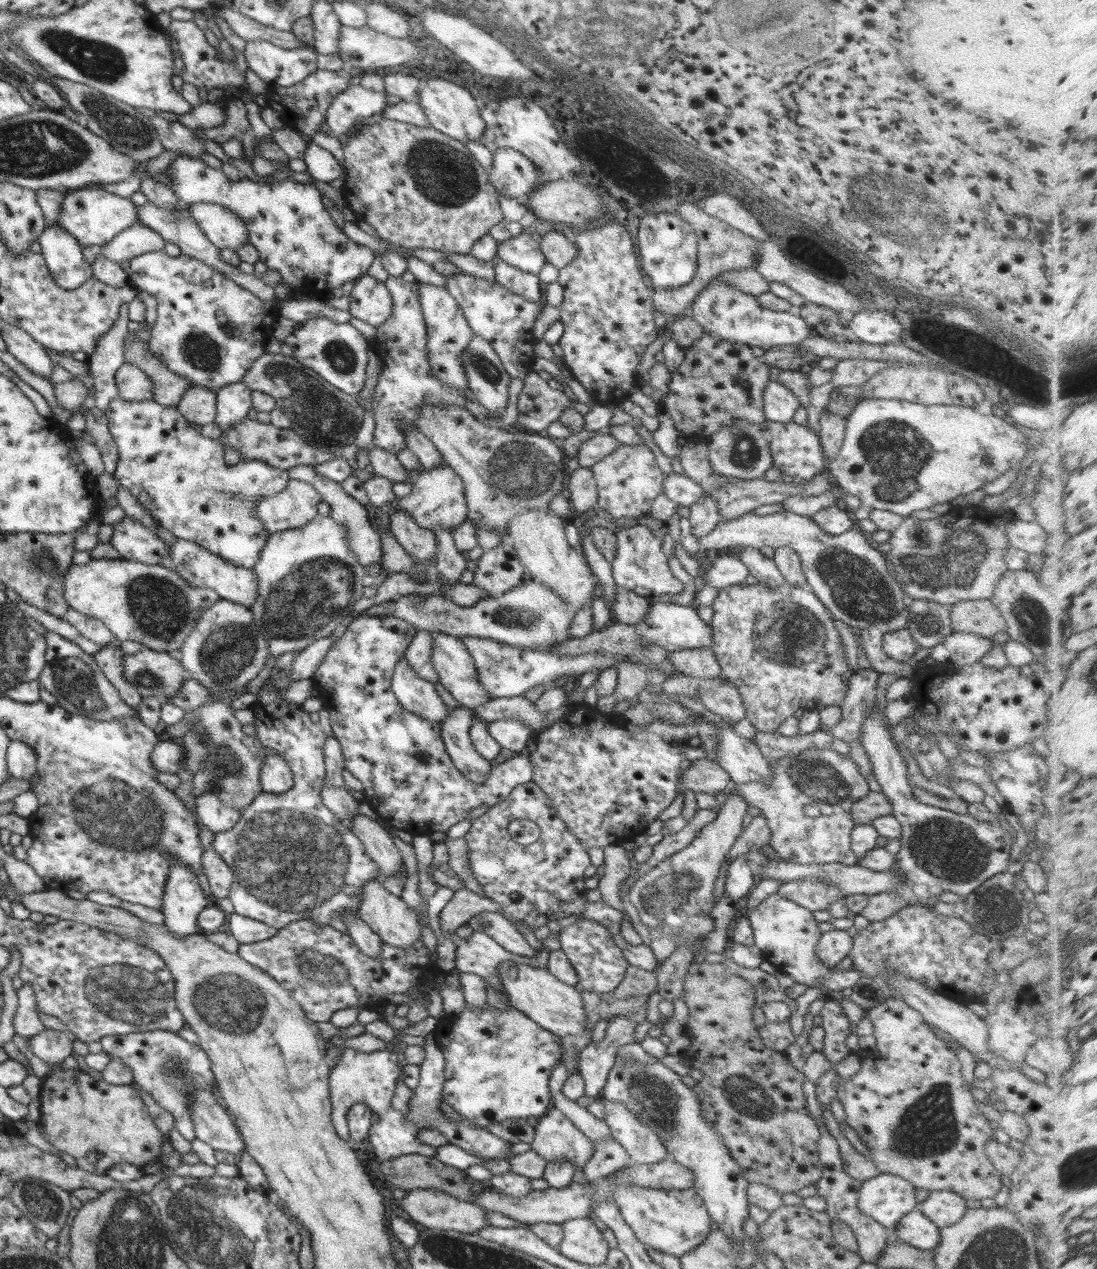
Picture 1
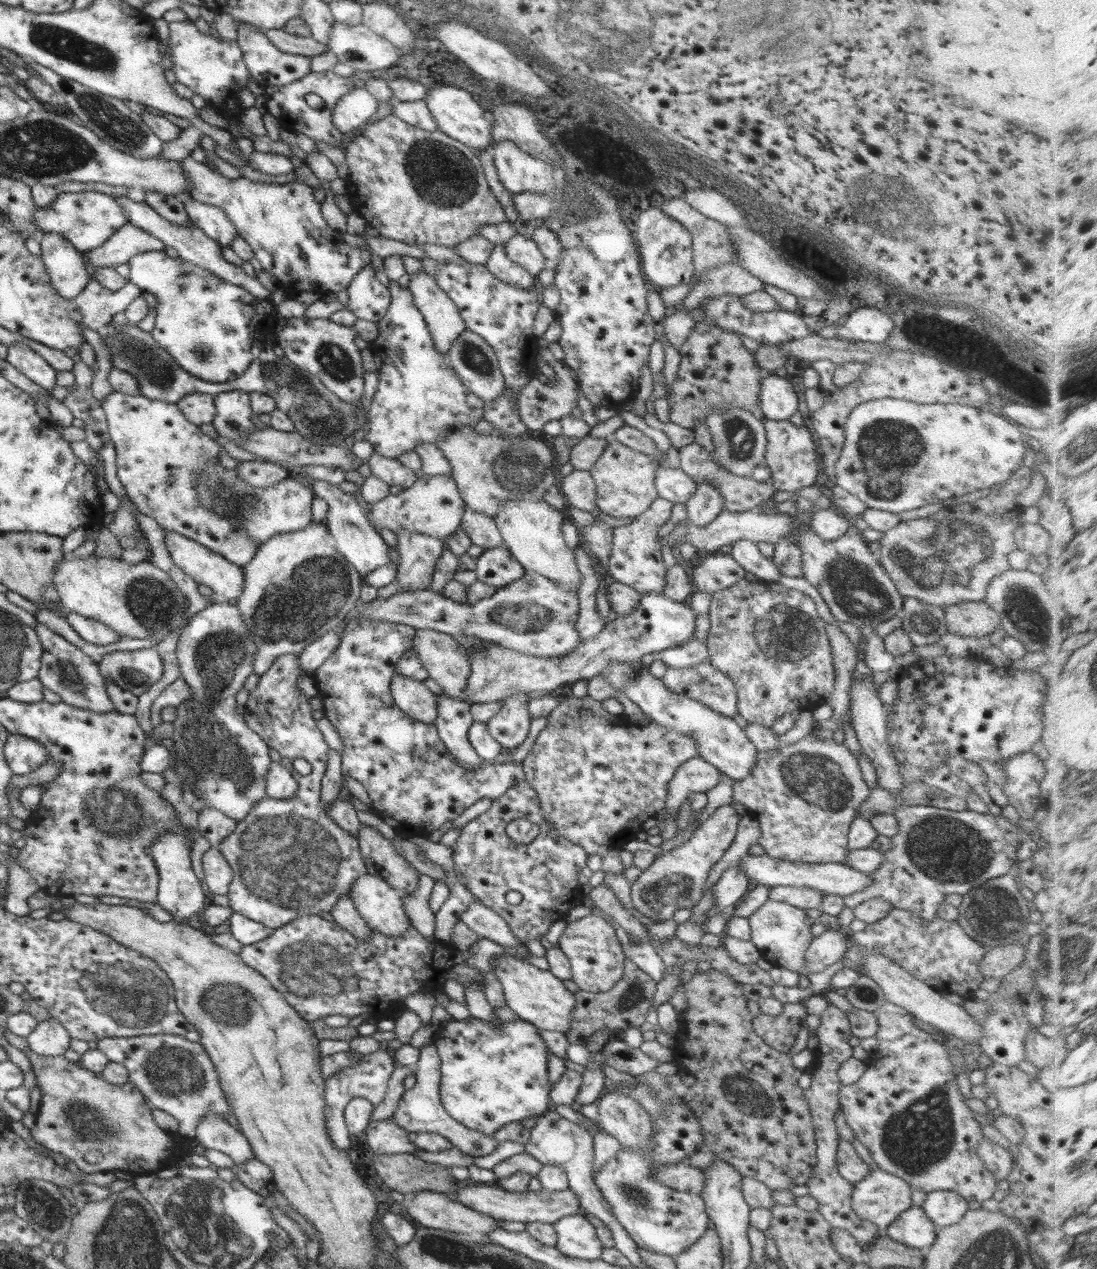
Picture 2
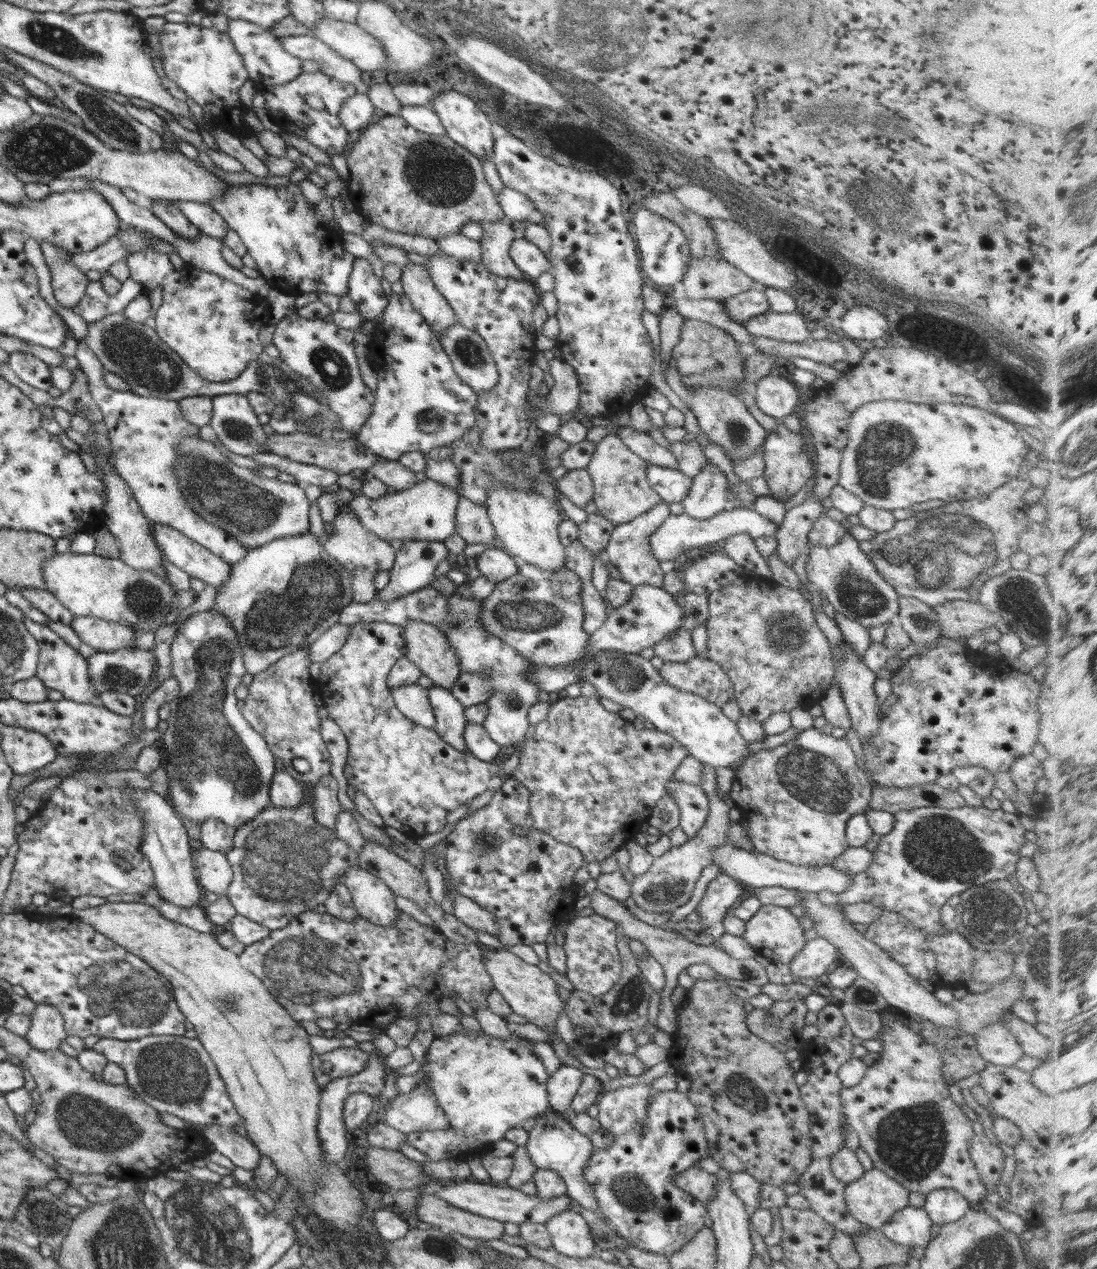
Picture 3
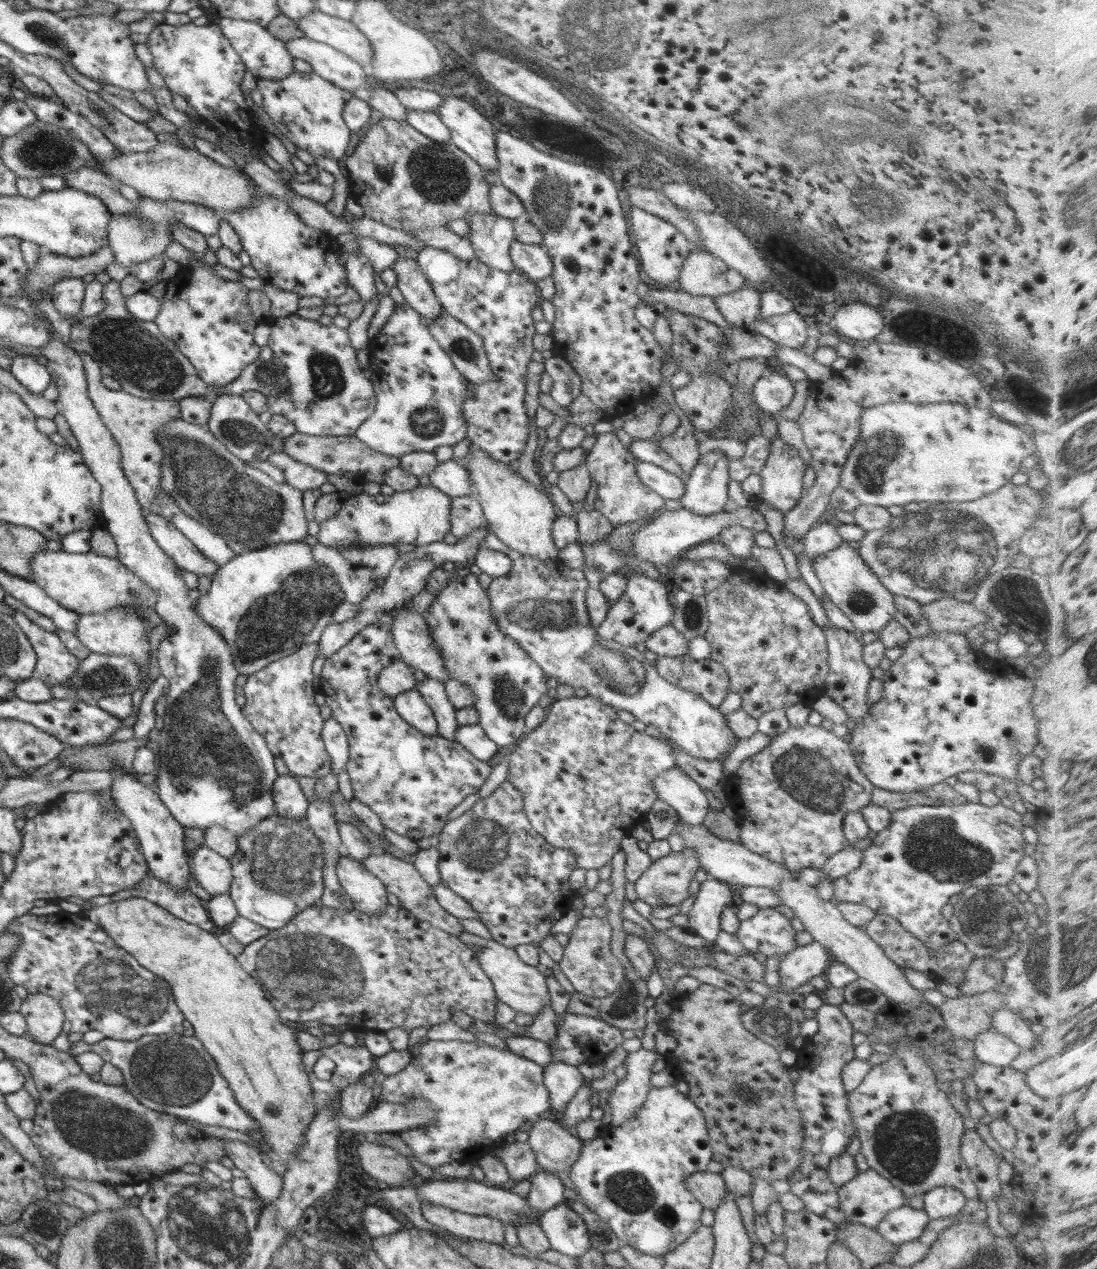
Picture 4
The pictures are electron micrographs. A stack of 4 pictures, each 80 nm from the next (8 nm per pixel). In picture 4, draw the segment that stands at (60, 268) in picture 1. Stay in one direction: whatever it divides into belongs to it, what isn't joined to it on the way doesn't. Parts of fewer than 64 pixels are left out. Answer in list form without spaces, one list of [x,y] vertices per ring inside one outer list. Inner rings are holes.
[[[63,278],[56,281],[49,290],[52,292],[52,302],[62,318],[79,316],[86,293],[86,285],[81,278]]]

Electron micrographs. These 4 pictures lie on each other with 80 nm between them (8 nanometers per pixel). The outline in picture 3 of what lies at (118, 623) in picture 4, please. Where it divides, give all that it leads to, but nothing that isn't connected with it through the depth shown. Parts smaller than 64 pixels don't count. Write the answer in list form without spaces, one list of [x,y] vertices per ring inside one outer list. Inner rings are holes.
[[[74,617],[70,626],[88,646],[97,651],[112,652],[121,648],[132,649],[135,646],[137,633],[122,622],[118,624],[101,618]]]

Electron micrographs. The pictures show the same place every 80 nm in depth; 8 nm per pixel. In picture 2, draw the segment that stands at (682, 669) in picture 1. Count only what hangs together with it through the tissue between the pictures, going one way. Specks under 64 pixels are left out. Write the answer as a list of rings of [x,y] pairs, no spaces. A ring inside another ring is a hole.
[[[694,637],[661,650],[656,657],[672,668],[692,668],[705,662],[710,663],[707,646]]]

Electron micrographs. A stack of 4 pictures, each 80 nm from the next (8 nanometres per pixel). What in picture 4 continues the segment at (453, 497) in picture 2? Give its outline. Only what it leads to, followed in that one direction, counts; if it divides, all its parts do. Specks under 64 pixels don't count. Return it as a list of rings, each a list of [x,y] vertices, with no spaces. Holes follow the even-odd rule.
[[[421,486],[414,490],[404,492],[394,492],[392,495],[376,496],[372,494],[361,493],[356,496],[350,495],[343,501],[338,513],[319,523],[319,532],[316,536],[322,546],[334,548],[334,550],[350,550],[350,548],[370,548],[370,546],[391,546],[398,544],[412,544],[414,547],[426,546],[434,542],[443,541],[446,534],[451,531],[450,522],[451,497],[444,494],[434,486]]]

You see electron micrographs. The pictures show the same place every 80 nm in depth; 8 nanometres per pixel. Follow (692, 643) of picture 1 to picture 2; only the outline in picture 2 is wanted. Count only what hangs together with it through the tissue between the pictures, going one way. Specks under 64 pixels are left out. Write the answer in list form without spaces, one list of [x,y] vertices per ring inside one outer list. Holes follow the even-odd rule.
[[[640,592],[640,594],[639,606],[632,612],[622,616],[612,615],[600,634],[594,638],[585,639],[572,652],[563,657],[538,658],[531,654],[522,654],[517,650],[504,648],[497,645],[496,642],[488,643],[485,651],[470,654],[469,667],[471,671],[468,676],[468,685],[464,689],[467,690],[464,701],[468,702],[469,700],[470,704],[500,702],[517,692],[546,691],[547,694],[550,694],[562,685],[572,685],[598,675],[601,670],[613,662],[631,663],[636,666],[634,662],[640,661],[644,654],[654,653],[656,655],[665,648],[672,648],[687,638],[695,636],[695,614],[687,604],[666,598],[661,592]]]

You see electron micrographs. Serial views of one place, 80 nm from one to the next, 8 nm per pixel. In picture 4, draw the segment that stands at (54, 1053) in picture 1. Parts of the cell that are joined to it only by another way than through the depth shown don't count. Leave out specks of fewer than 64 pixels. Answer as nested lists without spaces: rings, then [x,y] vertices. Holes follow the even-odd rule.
[[[41,992],[28,994],[26,999],[23,999],[22,1006],[18,1012],[26,1020],[26,1035],[30,1037],[31,1041],[52,1045],[53,1040],[63,1031],[64,1010],[62,1010],[56,999],[47,994],[42,994]]]

